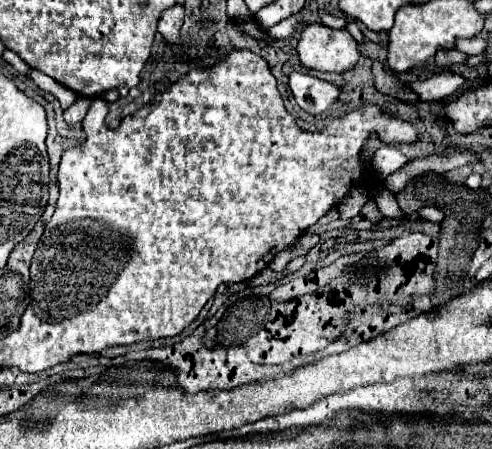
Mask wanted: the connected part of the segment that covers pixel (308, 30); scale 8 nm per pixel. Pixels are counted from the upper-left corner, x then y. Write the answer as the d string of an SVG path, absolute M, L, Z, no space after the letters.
M307 24L297 44L301 64L321 72L349 72L357 60L357 42L347 30L331 30L323 24Z

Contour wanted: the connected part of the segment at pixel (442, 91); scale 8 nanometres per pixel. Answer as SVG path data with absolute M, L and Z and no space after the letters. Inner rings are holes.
M441 68L439 74L433 74L427 80L411 82L409 88L423 100L423 102L441 102L449 96L453 96L461 86L465 84L465 78L461 74L451 72L449 68Z

